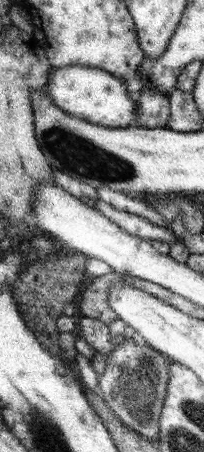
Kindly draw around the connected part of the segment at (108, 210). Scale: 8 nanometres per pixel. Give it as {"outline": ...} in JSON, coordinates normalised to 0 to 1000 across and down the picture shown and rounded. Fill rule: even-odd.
{"outline":[[[475,440],[456,447],[456,456],[495,467],[495,473],[525,478],[525,485],[544,485],[554,493],[569,493],[574,500],[652,520],[681,520],[691,529],[721,529],[745,535],[838,529],[833,515],[809,504],[765,500],[765,496],[672,476],[574,465],[559,456],[525,451],[525,447]]]}

